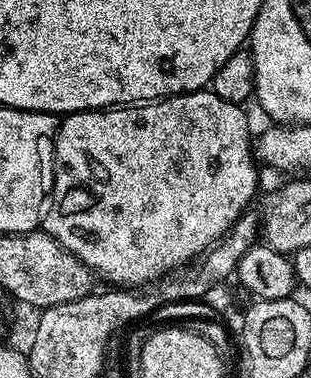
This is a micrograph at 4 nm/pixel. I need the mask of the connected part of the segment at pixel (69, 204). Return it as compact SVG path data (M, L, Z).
M198 91L196 93L181 93L177 97L163 97L159 101L150 101L148 103L138 103L136 105L130 105L128 107L110 107L108 109L91 109L84 113L71 113L68 114L60 122L57 130L57 136L55 138L55 144L53 147L53 160L51 162L51 200L47 205L47 212L43 217L43 229L44 232L50 233L53 238L63 246L67 251L71 251L71 255L75 255L81 260L88 269L93 270L94 274L99 275L113 287L142 287L146 285L152 285L160 280L165 274L172 272L173 269L180 269L182 265L189 264L193 258L199 254L204 253L207 249L212 249L214 245L220 242L221 238L233 228L233 225L241 214L246 212L250 208L249 200L253 196L256 198L257 193L257 169L259 170L258 162L255 160L255 141L251 136L249 138L249 121L245 118L246 110L242 106L235 103L227 103L227 99L219 99L219 95L215 95L211 91Z

